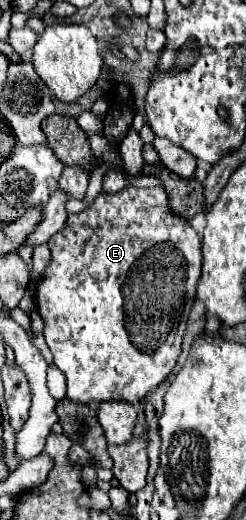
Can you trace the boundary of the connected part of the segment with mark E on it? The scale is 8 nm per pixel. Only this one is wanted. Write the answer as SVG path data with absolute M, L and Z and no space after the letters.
M128 186L116 194L98 194L94 204L80 214L68 214L68 220L60 232L48 240L48 246L52 250L52 262L46 268L44 280L38 282L38 312L46 322L44 336L46 344L50 346L54 354L54 364L56 368L66 376L66 386L68 386L68 398L70 400L80 400L80 402L104 402L104 400L124 400L130 404L138 404L140 398L144 398L150 390L154 390L160 382L168 378L168 374L174 370L176 360L180 356L180 344L182 344L182 312L184 312L184 302L186 302L186 290L194 288L198 278L200 278L200 264L202 264L202 240L196 234L196 230L182 218L174 216L168 208L168 198L162 186L154 188L134 188Z

